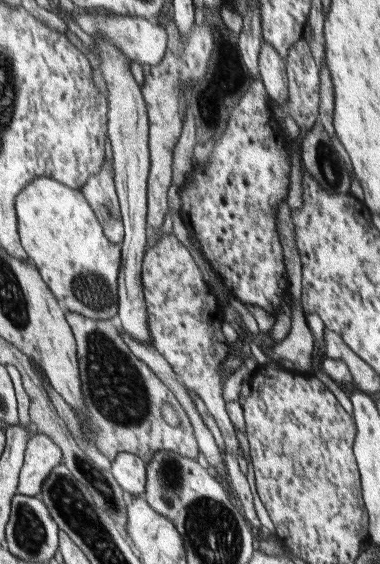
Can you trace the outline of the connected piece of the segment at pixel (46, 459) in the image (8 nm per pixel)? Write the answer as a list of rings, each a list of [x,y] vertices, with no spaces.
[[[33,433],[25,451],[23,451],[23,465],[19,469],[17,477],[17,495],[27,495],[27,497],[39,497],[41,485],[45,483],[45,477],[53,471],[55,465],[59,465],[61,449],[53,439],[47,435]]]

